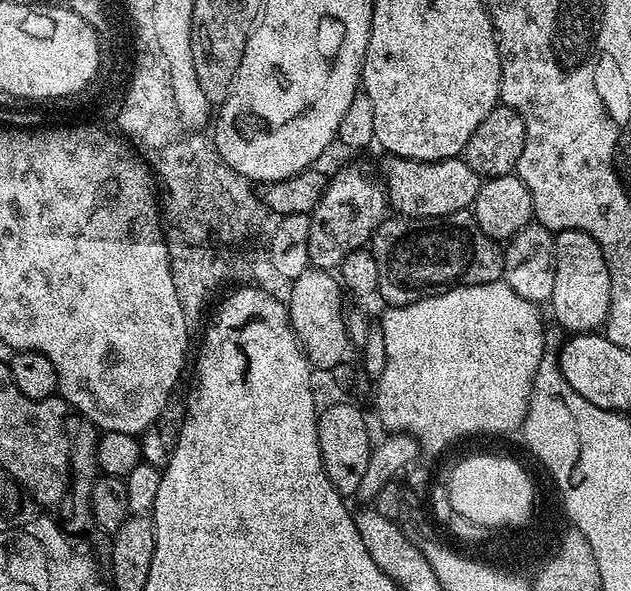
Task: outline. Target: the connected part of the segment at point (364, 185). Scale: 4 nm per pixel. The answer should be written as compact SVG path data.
M340 168L331 177L328 189L310 215L309 265L325 270L339 269L342 258L365 247L376 233L376 227L386 218L390 205L381 185L356 168Z

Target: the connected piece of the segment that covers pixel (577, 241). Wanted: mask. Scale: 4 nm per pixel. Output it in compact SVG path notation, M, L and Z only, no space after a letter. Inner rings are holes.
M578 230L555 233L556 273L550 307L565 333L596 332L608 323L610 274L600 244L590 234Z

